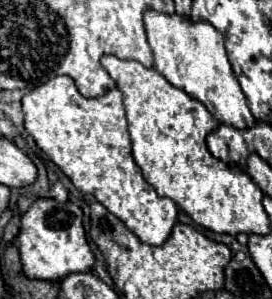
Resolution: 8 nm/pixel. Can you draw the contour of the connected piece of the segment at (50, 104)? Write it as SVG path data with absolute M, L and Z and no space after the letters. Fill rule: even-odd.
M55 77L23 97L23 115L27 133L81 193L93 195L143 243L163 245L169 239L179 209L175 201L159 197L143 179L131 155L131 139L119 89L87 99L79 93L71 77Z

